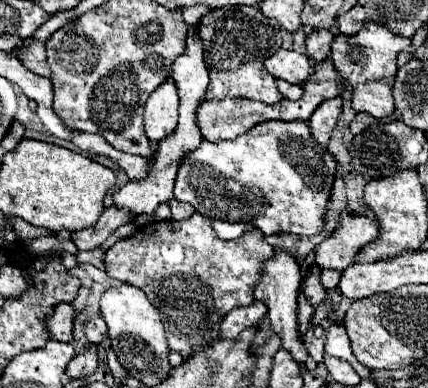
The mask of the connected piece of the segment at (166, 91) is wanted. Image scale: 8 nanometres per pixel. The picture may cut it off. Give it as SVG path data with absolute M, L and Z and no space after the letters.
M170 77L168 83L162 83L154 95L146 101L144 107L144 129L146 137L152 143L160 143L166 139L178 123L178 91L174 87L174 79Z

